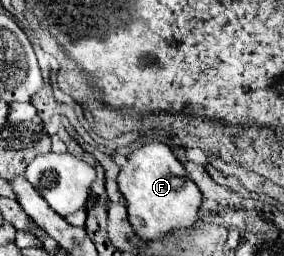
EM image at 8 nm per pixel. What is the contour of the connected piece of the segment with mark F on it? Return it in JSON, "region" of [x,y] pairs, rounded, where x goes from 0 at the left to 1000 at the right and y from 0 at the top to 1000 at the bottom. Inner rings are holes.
{"region":[[[518,555],[482,578],[412,695],[419,742],[440,766],[454,867],[489,930],[553,938],[623,891],[658,891],[694,859],[708,750],[658,688],[637,633],[609,609],[602,578],[567,555]]]}

